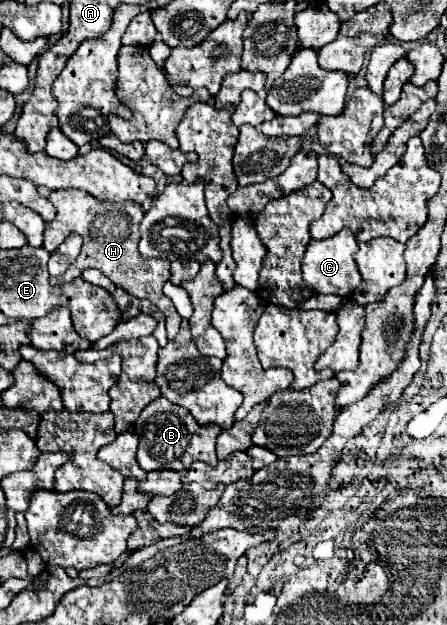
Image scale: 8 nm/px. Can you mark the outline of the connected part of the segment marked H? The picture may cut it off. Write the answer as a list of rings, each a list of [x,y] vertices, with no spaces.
[[[56,190],[54,192],[54,206],[56,206],[56,218],[46,226],[44,232],[44,248],[48,252],[54,252],[62,240],[68,234],[80,234],[84,238],[84,246],[76,262],[66,270],[64,276],[50,278],[50,284],[66,284],[78,278],[88,268],[102,270],[114,284],[124,288],[134,298],[146,298],[152,304],[160,308],[160,312],[166,316],[166,332],[168,340],[174,340],[180,328],[180,314],[176,312],[170,298],[164,296],[162,286],[170,280],[170,262],[158,260],[158,258],[142,258],[138,252],[140,242],[140,220],[144,216],[144,210],[140,204],[120,204],[120,202],[100,202],[94,196],[88,196],[88,192],[80,190]]]

